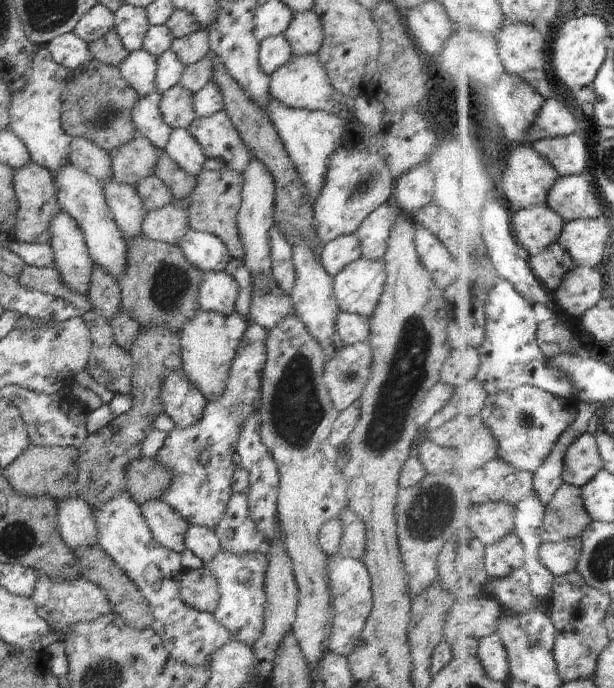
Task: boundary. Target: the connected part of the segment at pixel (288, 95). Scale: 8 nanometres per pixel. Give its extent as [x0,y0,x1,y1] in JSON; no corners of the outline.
[269,55,355,122]

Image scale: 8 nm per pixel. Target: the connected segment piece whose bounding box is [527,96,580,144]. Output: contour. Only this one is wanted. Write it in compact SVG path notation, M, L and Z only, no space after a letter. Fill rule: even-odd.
M560 96L548 99L535 126L528 132L527 140L534 144L540 139L572 136L578 132L578 126L580 126L580 122L570 112Z

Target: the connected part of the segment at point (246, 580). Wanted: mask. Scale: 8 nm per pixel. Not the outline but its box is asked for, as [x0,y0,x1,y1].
[203,550,268,647]

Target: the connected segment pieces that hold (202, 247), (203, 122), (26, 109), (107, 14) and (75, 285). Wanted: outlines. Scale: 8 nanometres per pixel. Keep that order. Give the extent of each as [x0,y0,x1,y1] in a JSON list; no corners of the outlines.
[[177,229,231,273],[187,110,252,175],[8,45,71,176],[73,4,114,43],[48,210,94,295]]

